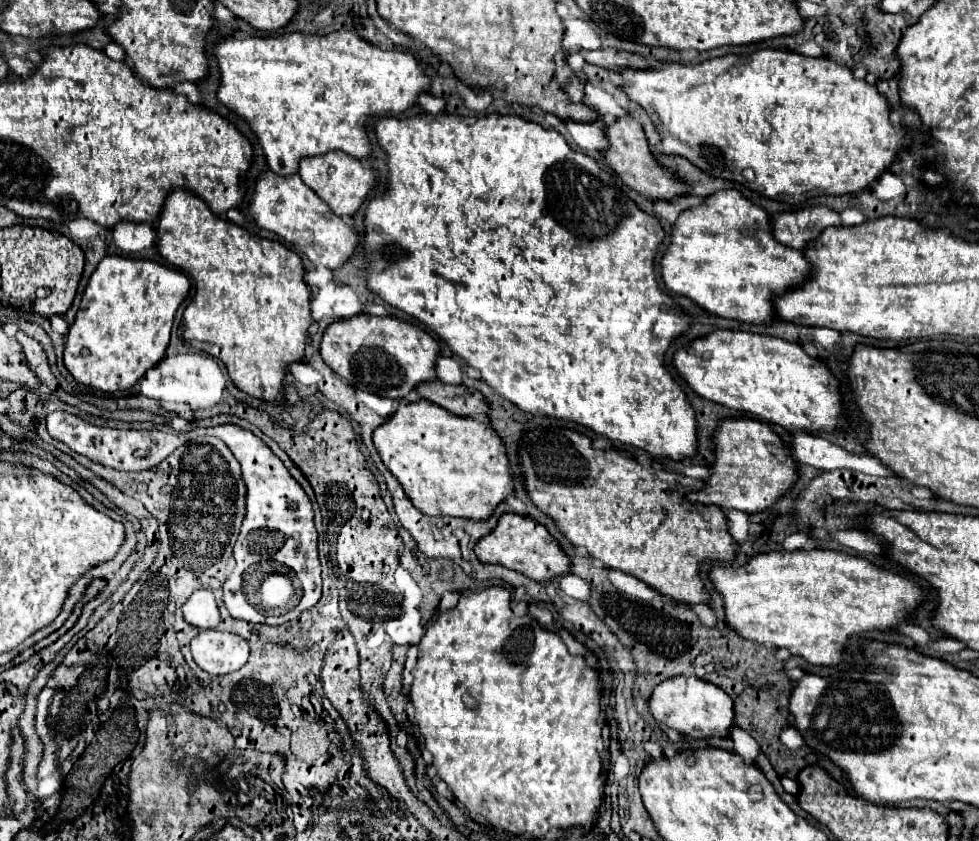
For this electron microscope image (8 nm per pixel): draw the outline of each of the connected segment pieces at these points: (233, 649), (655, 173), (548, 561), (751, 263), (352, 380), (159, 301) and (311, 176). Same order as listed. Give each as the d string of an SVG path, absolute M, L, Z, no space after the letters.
M201 630L191 640L191 654L201 670L223 676L247 664L249 644L237 634Z
M623 116L617 118L613 124L607 124L605 138L607 138L607 148L601 152L603 160L621 178L623 184L627 184L629 188L633 188L635 192L647 198L661 198L661 200L671 200L685 192L685 186L671 172L667 172L653 160L643 128L635 118Z
M513 512L501 514L493 532L483 536L475 544L473 550L477 552L477 558L483 564L499 564L499 566L517 570L523 576L539 580L539 582L541 580L551 580L559 574L569 572L569 558L565 556L561 546L551 538L547 528L541 526L539 522L535 522L529 516L521 516L521 514L513 514Z
M719 190L703 204L687 208L673 224L671 244L661 262L665 286L707 312L749 324L775 318L771 298L801 284L811 272L801 250L779 244L769 232L769 214L739 190Z
M361 314L349 320L337 320L325 328L319 346L321 358L351 386L385 396L405 398L417 384L435 380L435 358L439 344L419 326L395 316Z
M105 256L95 272L89 278L89 284L83 292L75 322L67 334L63 362L69 374L85 386L103 390L103 392L117 392L131 388L143 374L153 368L165 354L169 344L169 334L173 326L175 312L179 304L189 294L189 278L173 268L161 266L151 260L129 260L119 256Z
M327 152L321 156L311 156L301 160L299 164L301 180L337 214L337 216L353 216L357 208L363 204L367 192L375 182L373 170L361 160L345 154L345 152Z

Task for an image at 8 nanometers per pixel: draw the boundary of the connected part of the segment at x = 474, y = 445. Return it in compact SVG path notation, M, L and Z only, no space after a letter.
M425 400L399 404L397 412L393 412L383 424L377 426L377 430L373 430L373 444L387 470L401 482L401 488L409 500L427 516L461 516L483 520L491 516L499 502L513 494L505 446L493 428L469 416L455 416L437 404Z

